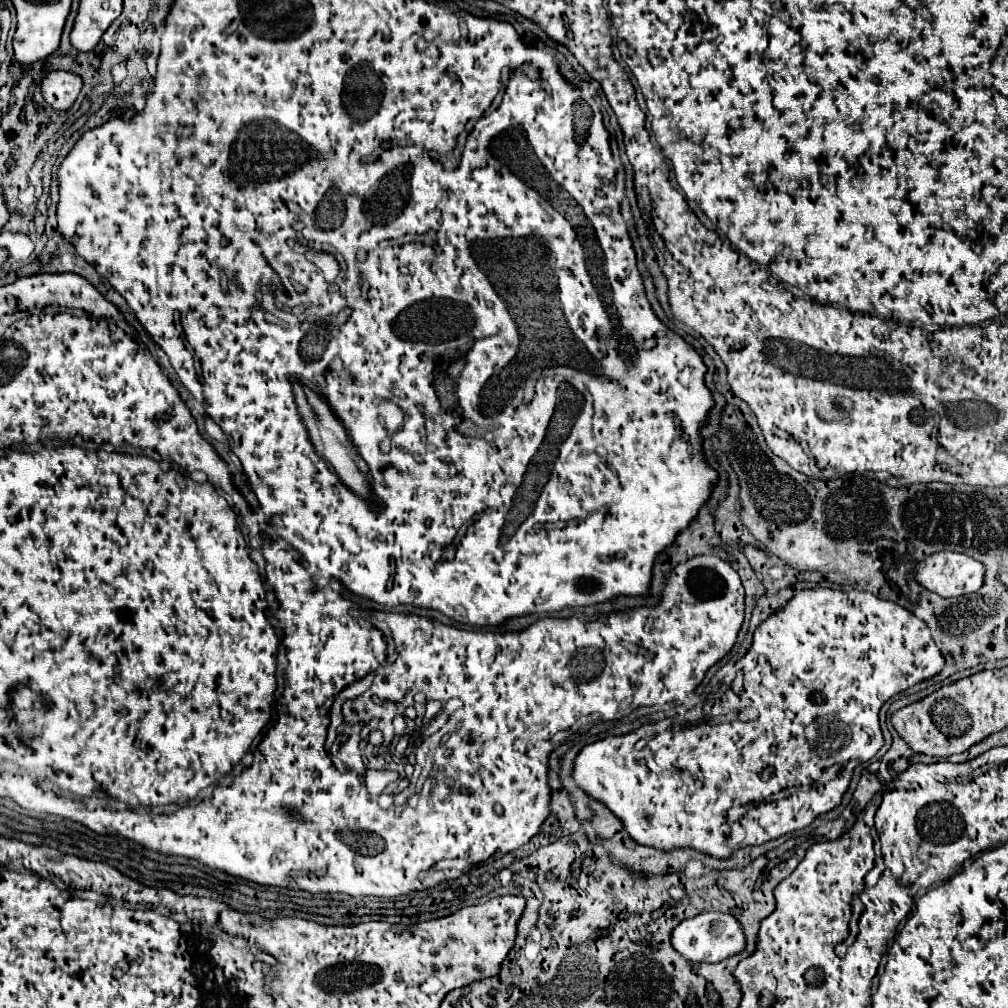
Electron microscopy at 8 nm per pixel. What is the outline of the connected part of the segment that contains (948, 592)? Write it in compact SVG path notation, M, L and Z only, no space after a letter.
M940 551L920 563L916 579L942 597L960 597L976 593L984 583L986 567L964 553Z

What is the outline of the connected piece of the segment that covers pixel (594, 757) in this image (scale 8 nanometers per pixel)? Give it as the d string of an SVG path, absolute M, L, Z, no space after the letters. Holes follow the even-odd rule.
M810 589L810 591L800 591L796 593L796 597L792 601L786 603L786 607L774 615L770 615L754 633L754 643L750 647L750 651L736 663L736 671L740 671L744 675L744 689L740 695L734 695L734 709L744 709L744 707L754 707L758 709L758 719L754 721L754 727L750 723L750 731L742 735L742 731L738 733L738 729L734 729L738 725L738 721L730 721L730 723L722 723L722 725L700 725L700 727L690 727L690 729L668 729L668 721L658 721L654 725L644 725L638 731L630 733L630 735L620 735L620 737L606 737L602 741L596 741L592 745L586 745L574 763L574 781L594 799L602 801L616 817L622 819L624 829L628 831L628 835L642 845L650 845L656 847L660 851L668 851L668 849L676 849L676 847L690 847L702 853L708 853L712 857L724 859L728 855L728 825L726 825L726 817L728 817L728 809L732 807L748 807L748 813L741 819L742 825L746 827L746 839L744 845L762 845L770 839L778 839L780 835L786 835L790 831L798 831L808 827L820 813L828 813L834 807L840 805L842 795L846 793L850 781L852 781L852 771L872 759L878 749L884 745L884 737L880 731L880 723L878 723L878 711L882 707L884 701L888 701L892 695L934 677L936 673L940 673L944 665L944 659L936 647L936 643L930 637L930 629L926 627L926 623L922 619L918 619L916 615L912 615L910 611L906 611L904 607L878 599L872 593L866 591L832 591L832 589ZM650 737L648 745L644 749L636 749L636 741Z

